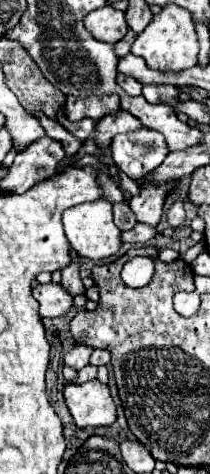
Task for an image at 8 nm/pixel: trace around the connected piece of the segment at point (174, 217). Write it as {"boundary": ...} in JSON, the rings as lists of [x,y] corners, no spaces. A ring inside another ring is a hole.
{"boundary":[[[176,201],[170,211],[168,211],[168,223],[172,229],[180,227],[184,223],[184,207],[182,207],[182,201]]]}

